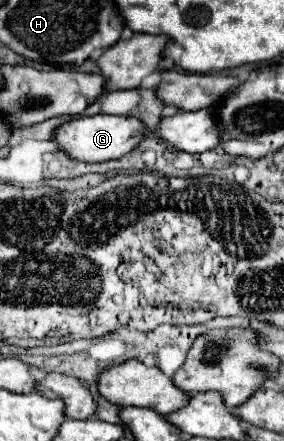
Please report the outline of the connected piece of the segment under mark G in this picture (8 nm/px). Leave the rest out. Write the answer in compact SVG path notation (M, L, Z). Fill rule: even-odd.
M95 114L95 116L79 116L55 130L53 142L59 146L61 152L71 156L73 160L97 164L105 160L115 160L131 152L143 136L143 122L129 116L109 116L109 114Z

